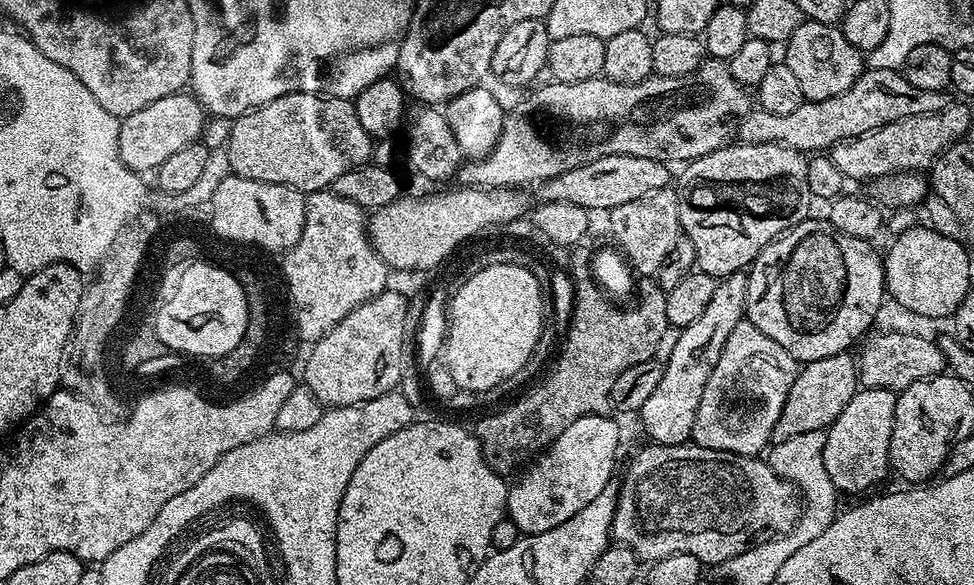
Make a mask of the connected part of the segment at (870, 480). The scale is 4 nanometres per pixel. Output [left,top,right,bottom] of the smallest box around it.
[822,388,897,493]

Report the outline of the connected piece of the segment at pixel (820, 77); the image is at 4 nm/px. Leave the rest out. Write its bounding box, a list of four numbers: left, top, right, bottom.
[782,18,866,100]

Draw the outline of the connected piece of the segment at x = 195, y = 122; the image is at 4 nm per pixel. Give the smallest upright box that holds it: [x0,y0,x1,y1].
[118,91,206,173]

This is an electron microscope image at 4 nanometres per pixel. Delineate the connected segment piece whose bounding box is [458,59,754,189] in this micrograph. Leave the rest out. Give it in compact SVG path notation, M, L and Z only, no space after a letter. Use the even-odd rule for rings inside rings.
M709 59L698 70L694 70L694 74L686 74L686 78L666 78L665 76L657 76L655 74L648 76L642 82L637 84L619 84L613 80L591 80L590 82L574 82L573 84L557 84L555 82L547 82L541 86L537 92L532 92L528 97L526 95L519 101L515 109L509 111L504 117L504 125L502 126L502 134L498 138L498 142L494 146L494 150L489 156L485 156L479 162L468 162L461 167L458 173L458 180L461 185L475 186L478 188L523 188L527 189L528 184L539 186L544 181L566 174L566 170L574 170L578 166L586 166L590 162L594 162L598 158L606 158L607 156L633 156L634 158L654 158L665 162L673 162L672 160L680 160L679 162L687 162L689 160L697 160L700 156L710 154L714 150L724 147L737 135L740 123L753 111L754 100L750 95L749 89L743 84L739 84L730 74L727 63Z

